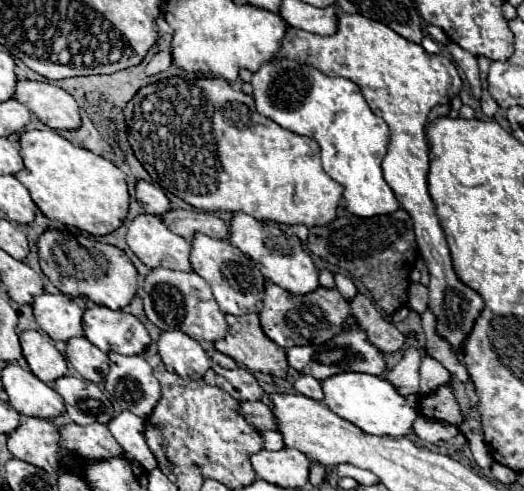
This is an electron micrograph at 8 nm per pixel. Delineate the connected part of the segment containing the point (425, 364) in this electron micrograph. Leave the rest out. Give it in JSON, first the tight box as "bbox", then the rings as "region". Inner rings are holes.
{"bbox":[419,350,453,396],"region":[[[421,350],[421,354],[423,354],[423,360],[421,360],[421,390],[419,390],[419,394],[427,396],[427,394],[435,392],[441,386],[451,388],[453,382],[451,382],[449,370],[443,368],[437,360],[429,358],[423,350]]]}

